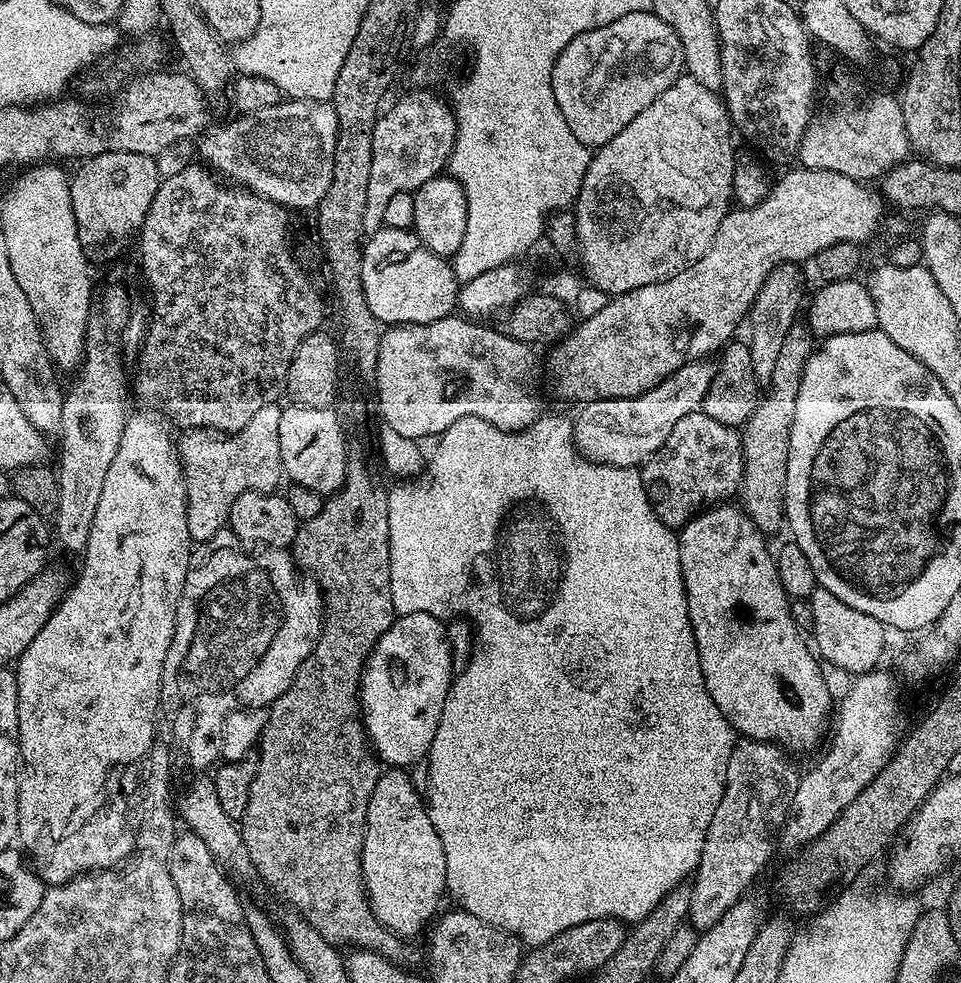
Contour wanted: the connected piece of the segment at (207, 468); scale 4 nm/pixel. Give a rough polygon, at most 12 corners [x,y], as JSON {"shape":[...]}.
{"shape":[[279,403],[178,444],[188,535],[225,531],[243,492],[282,480]]}

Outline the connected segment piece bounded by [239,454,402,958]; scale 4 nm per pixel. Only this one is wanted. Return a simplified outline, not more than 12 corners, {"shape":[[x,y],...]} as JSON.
{"shape":[[368,464],[296,529],[324,627],[239,821],[330,944],[399,957],[364,890],[382,771],[358,699],[398,613]]}

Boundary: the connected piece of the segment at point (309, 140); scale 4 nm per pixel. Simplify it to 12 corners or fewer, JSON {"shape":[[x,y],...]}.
{"shape":[[288,98],[199,141],[199,159],[289,210],[334,174],[331,103]]}

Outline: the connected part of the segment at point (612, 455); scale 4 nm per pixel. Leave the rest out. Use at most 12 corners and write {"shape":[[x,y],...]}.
{"shape":[[716,364],[682,365],[650,390],[590,400],[578,451],[636,468],[704,407]]}

